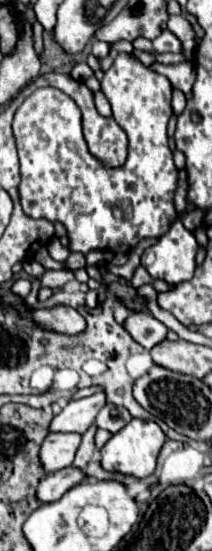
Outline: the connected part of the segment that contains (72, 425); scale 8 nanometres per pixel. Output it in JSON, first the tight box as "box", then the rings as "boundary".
{"box":[50,393,106,433],"boundary":[[[94,393],[92,397],[84,397],[78,401],[70,401],[50,423],[50,431],[62,433],[84,433],[88,427],[94,425],[98,411],[104,407],[106,397],[104,393]]]}

